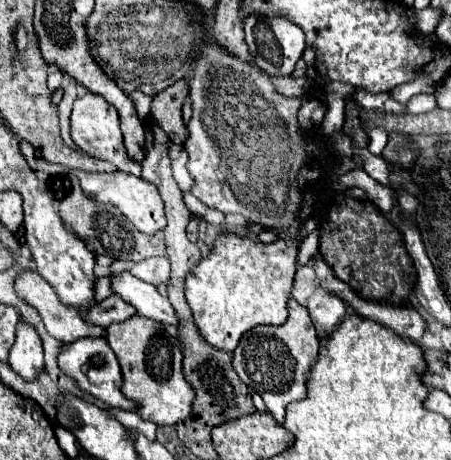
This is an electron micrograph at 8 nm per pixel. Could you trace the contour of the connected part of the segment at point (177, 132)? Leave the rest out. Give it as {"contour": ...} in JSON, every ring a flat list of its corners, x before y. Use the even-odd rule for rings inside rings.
{"contour":[[182,79,152,99,152,117,178,145,188,135,188,129,182,121,182,105,186,97,188,97,188,83]]}

